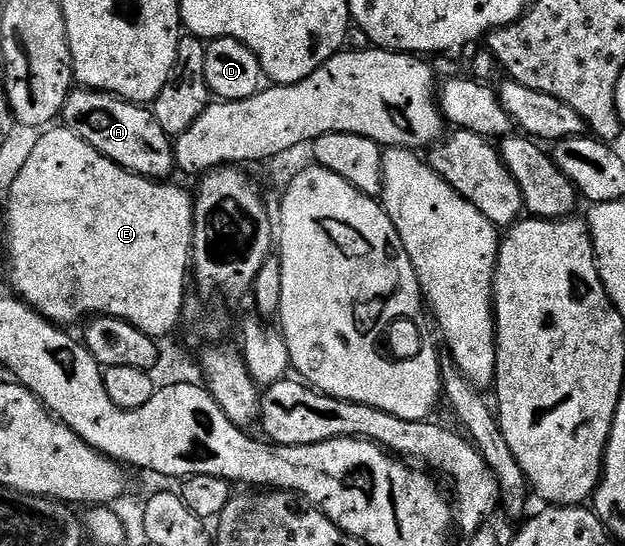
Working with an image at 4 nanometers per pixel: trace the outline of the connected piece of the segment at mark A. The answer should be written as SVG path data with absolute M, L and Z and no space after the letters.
M75 89L65 101L61 119L73 134L81 137L81 141L93 145L97 153L109 157L109 161L133 175L167 181L174 176L171 174L176 174L172 136L167 135L161 125L157 125L154 110L146 106L118 99L108 91Z

